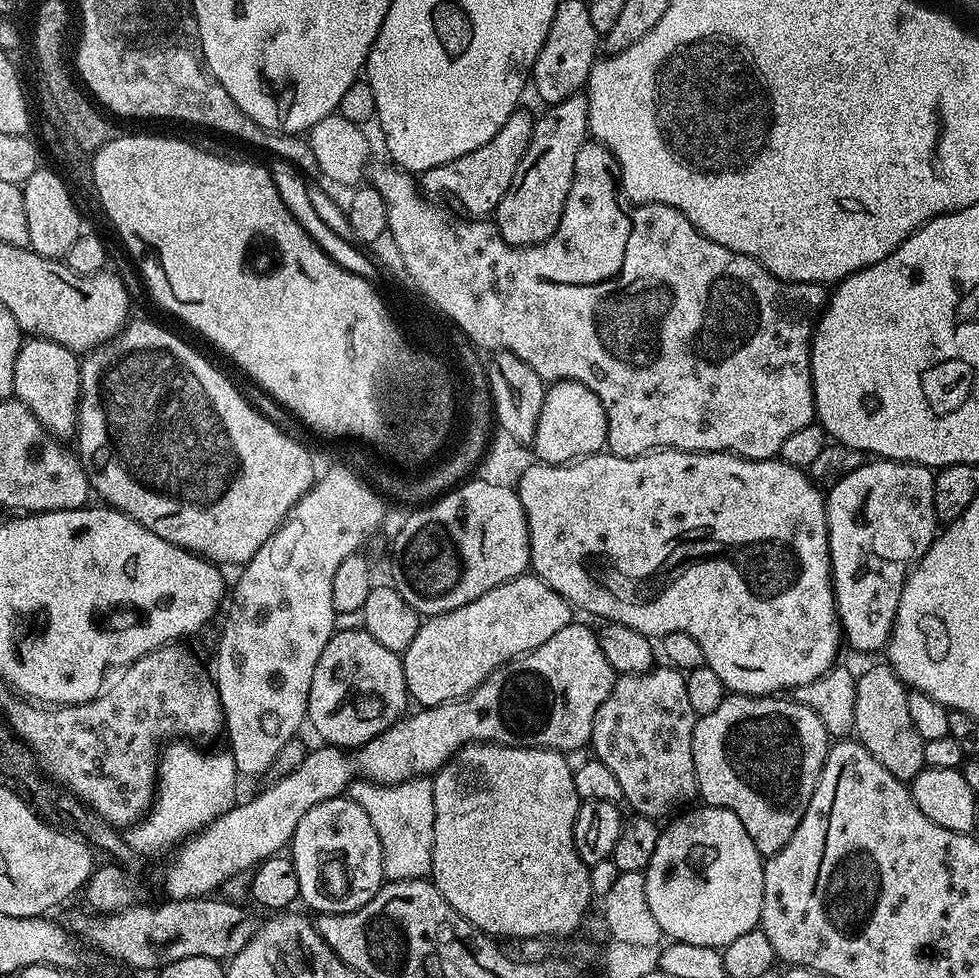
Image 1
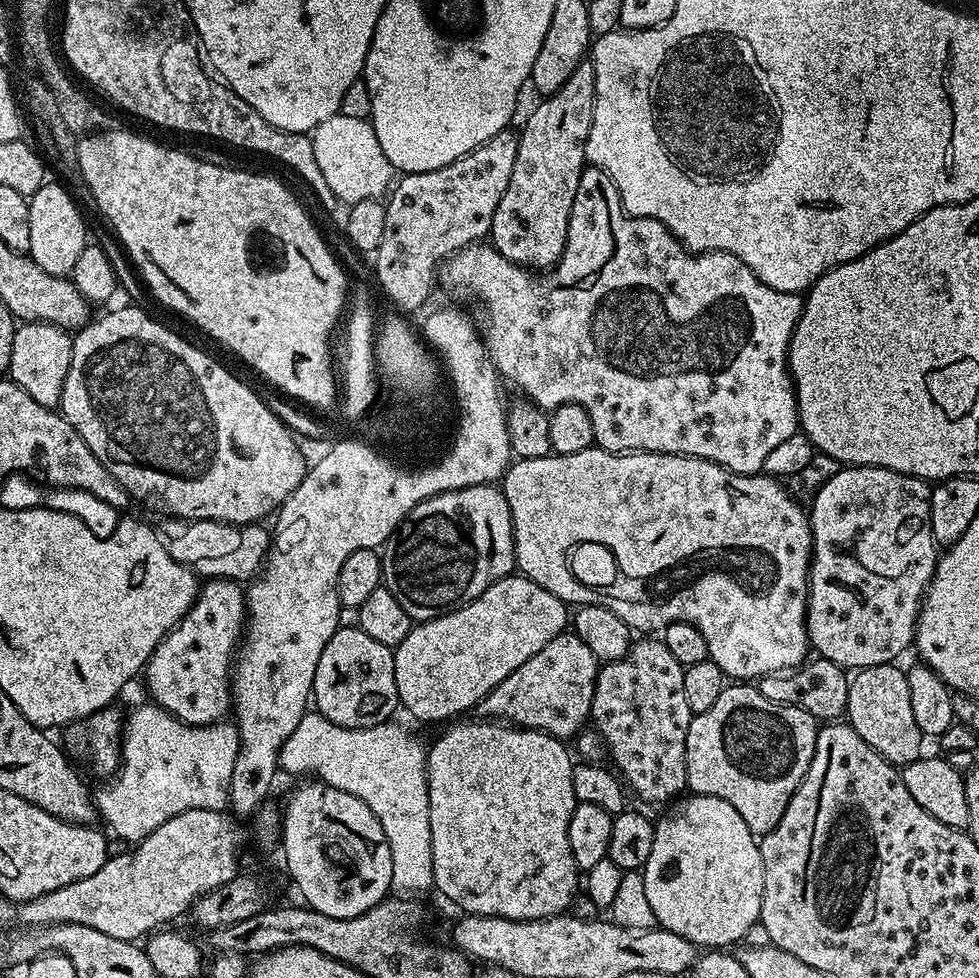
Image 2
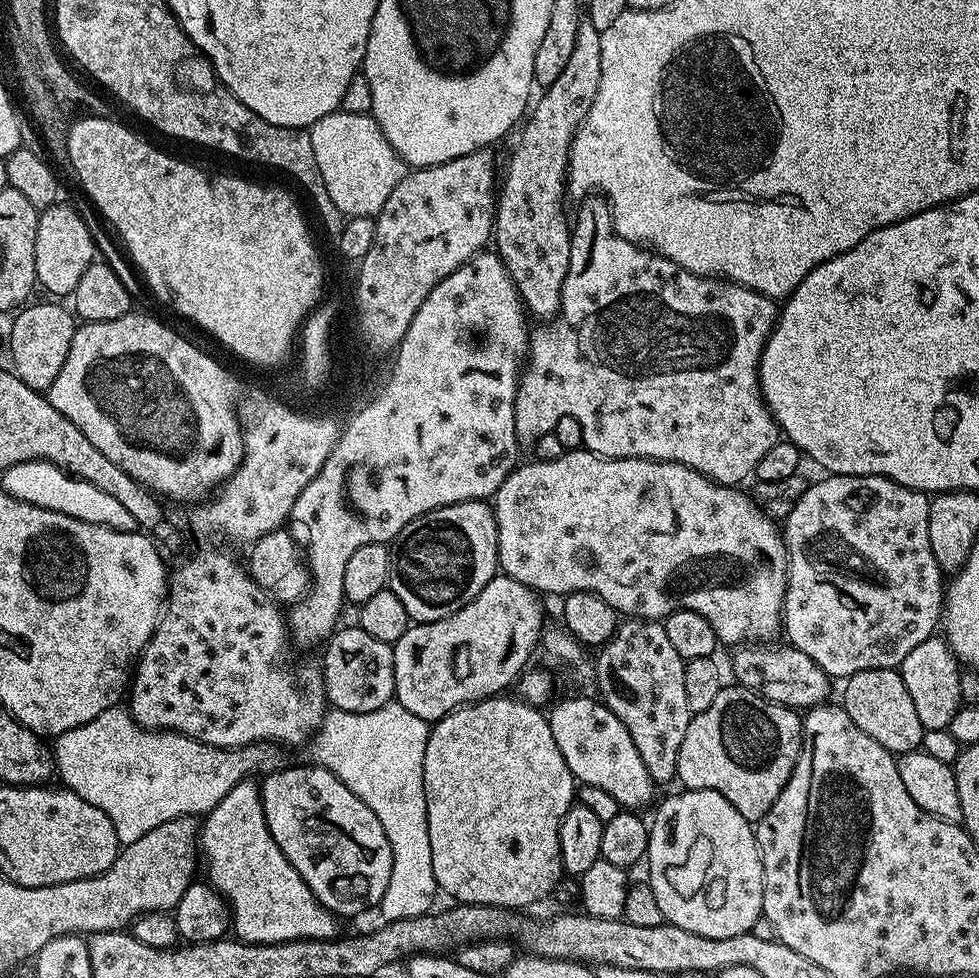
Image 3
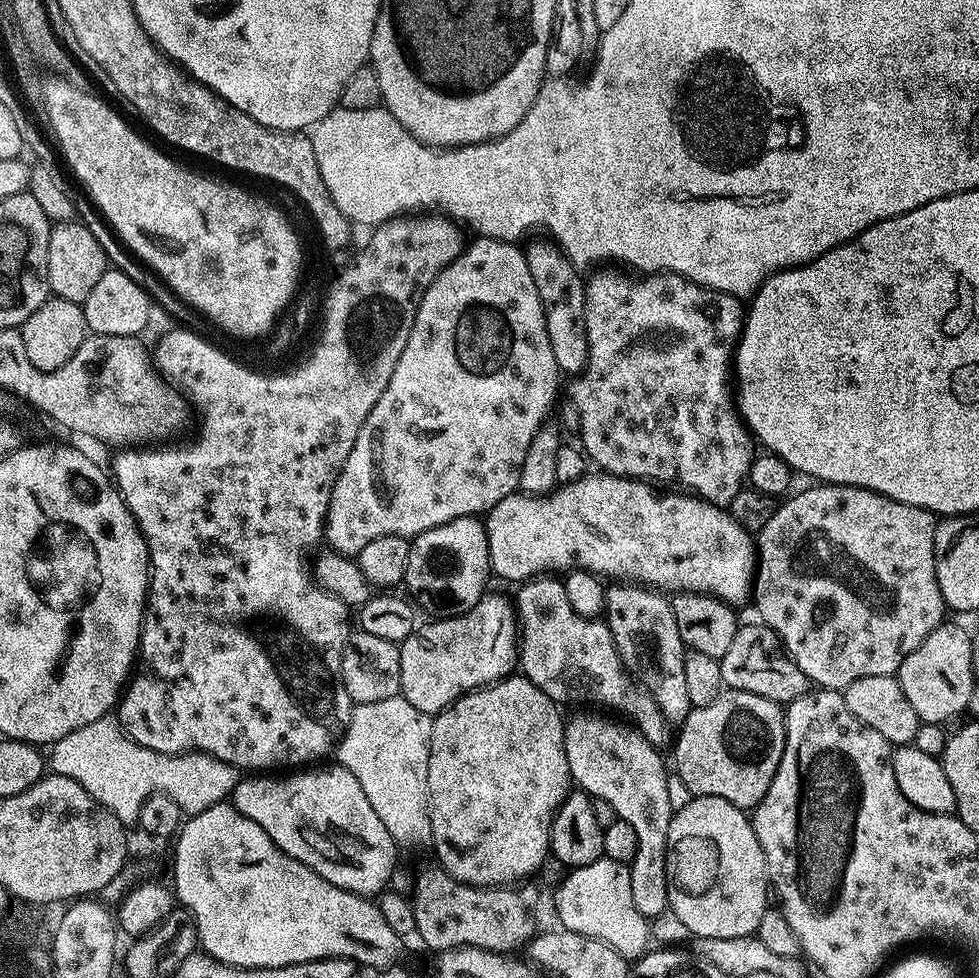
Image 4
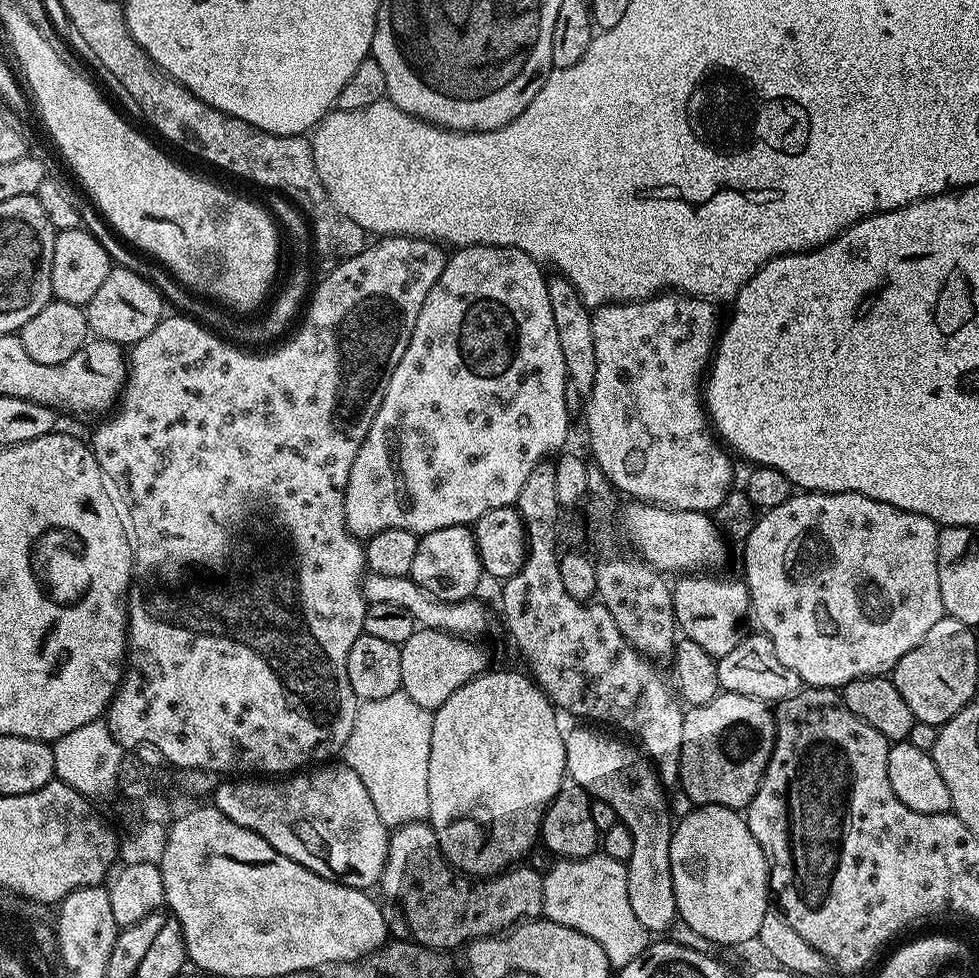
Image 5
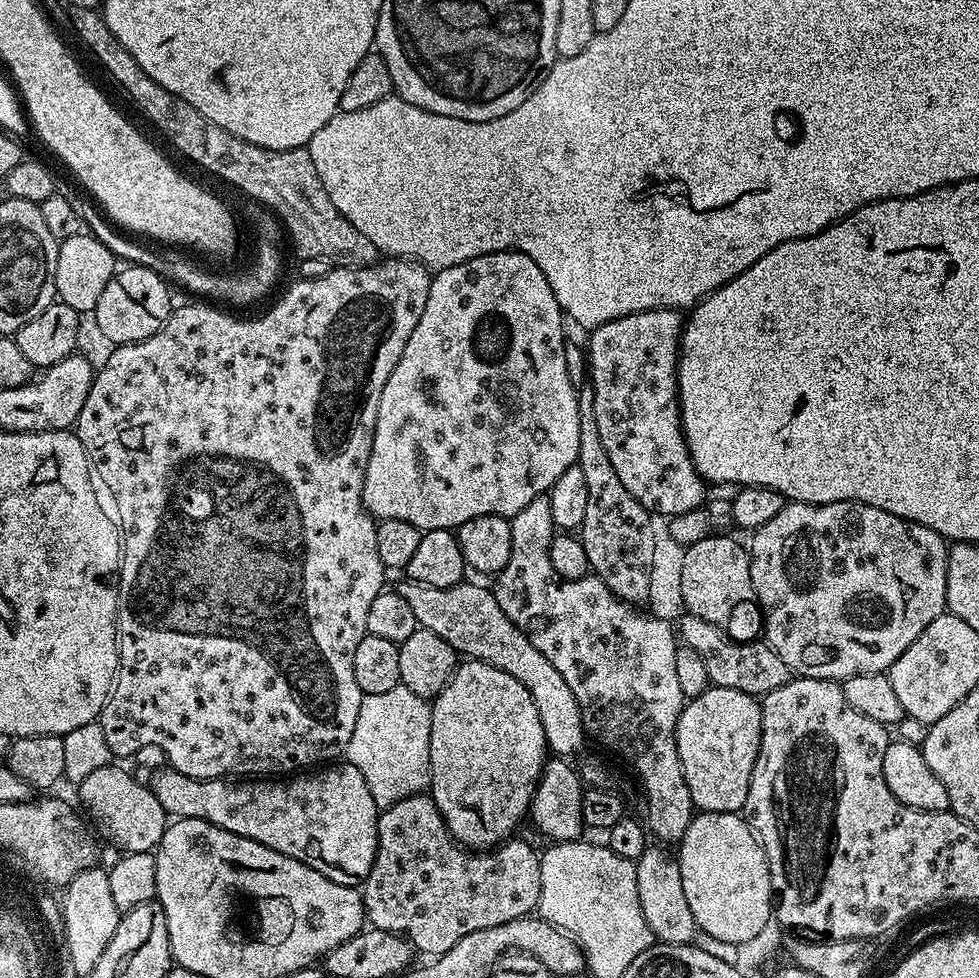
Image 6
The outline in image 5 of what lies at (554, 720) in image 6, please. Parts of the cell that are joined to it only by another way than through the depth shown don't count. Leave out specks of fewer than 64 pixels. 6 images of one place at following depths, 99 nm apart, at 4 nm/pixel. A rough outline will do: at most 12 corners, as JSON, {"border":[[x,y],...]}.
{"border":[[411,575],[364,578],[369,604],[390,602],[420,628],[480,638],[488,608],[480,598],[434,598]]}

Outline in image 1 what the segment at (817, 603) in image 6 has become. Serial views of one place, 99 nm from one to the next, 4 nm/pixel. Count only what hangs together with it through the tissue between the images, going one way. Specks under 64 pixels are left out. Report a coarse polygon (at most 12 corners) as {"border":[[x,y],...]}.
{"border":[[869,459],[826,492],[843,639],[885,647],[938,535],[933,469]]}

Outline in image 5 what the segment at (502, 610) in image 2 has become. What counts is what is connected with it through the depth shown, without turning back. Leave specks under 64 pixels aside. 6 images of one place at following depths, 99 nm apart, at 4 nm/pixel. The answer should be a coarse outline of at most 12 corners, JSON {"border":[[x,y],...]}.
{"border":[[420,628],[401,689],[435,710],[489,667],[479,643]]}

